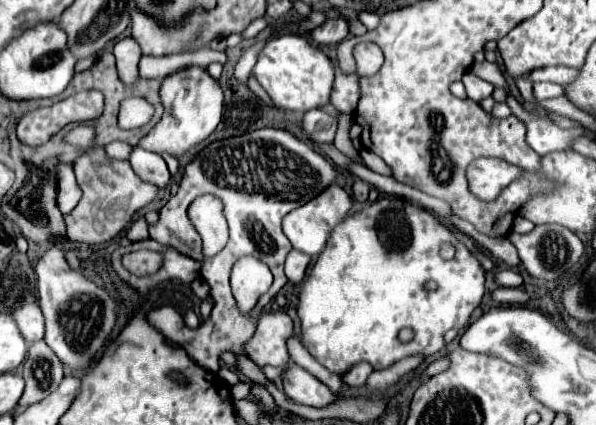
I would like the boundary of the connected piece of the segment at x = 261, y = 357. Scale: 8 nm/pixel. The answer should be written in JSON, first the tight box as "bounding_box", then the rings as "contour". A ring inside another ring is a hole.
{"bounding_box":[244,312,292,366],"contour":[[[260,312],[254,336],[244,344],[244,354],[258,366],[284,366],[288,362],[286,340],[292,334],[292,320],[288,314]]]}

